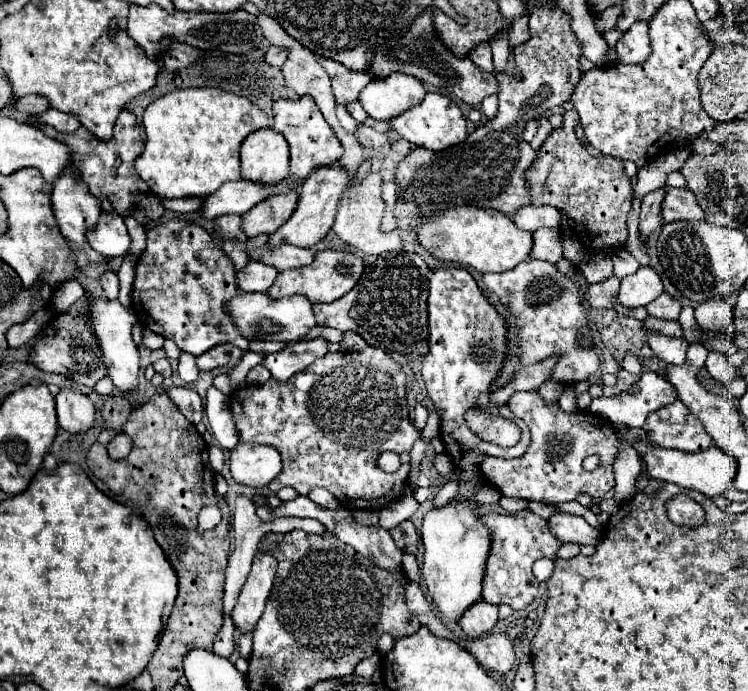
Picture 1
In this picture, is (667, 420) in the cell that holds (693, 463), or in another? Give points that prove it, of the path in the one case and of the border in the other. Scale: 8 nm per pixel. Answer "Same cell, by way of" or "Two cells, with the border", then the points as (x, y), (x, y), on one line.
Two cells, with the border (642, 429), (646, 432), (650, 444), (658, 448), (696, 453), (703, 452), (713, 445)

